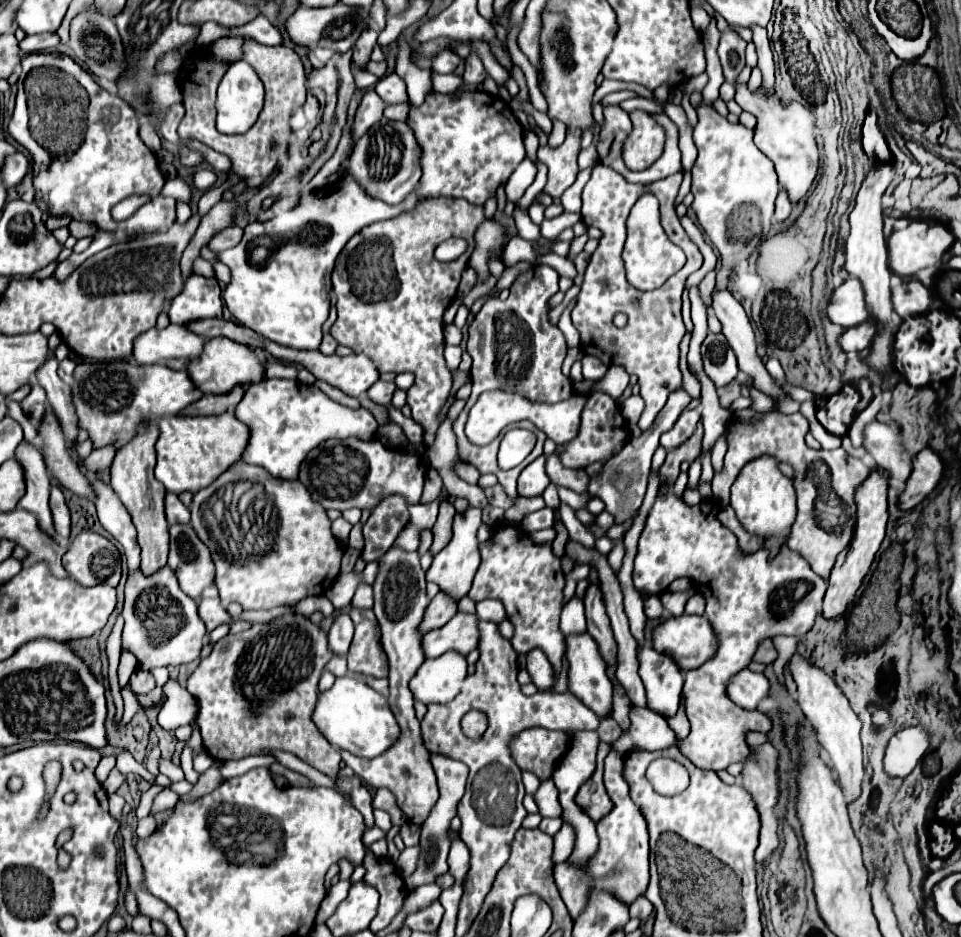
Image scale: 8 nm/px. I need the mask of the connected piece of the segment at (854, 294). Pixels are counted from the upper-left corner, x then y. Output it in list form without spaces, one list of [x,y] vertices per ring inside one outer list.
[[[850,277],[840,287],[836,287],[826,313],[834,323],[842,325],[844,329],[856,327],[864,323],[866,319],[870,319],[872,315],[870,315],[866,293],[864,293],[860,279]]]

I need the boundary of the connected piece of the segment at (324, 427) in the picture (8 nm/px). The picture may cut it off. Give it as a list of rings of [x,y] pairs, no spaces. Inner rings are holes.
[[[264,379],[258,385],[246,389],[242,401],[234,413],[242,423],[250,427],[250,441],[244,451],[244,463],[260,465],[278,479],[294,481],[308,451],[328,439],[350,439],[372,441],[378,429],[376,417],[364,409],[350,409],[332,401],[314,385],[288,379]]]

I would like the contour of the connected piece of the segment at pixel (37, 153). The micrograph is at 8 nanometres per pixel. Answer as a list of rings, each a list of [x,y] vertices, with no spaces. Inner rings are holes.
[[[22,53],[20,55],[22,75],[20,75],[20,87],[24,77],[34,67],[58,67],[72,77],[78,79],[78,83],[88,91],[90,107],[88,107],[88,129],[82,145],[78,151],[62,163],[62,167],[50,167],[54,161],[54,155],[40,145],[32,133],[30,133],[30,117],[28,107],[24,103],[22,89],[16,97],[16,109],[10,119],[8,131],[10,135],[24,145],[32,153],[32,169],[34,169],[34,189],[36,183],[44,183],[44,201],[48,205],[50,213],[68,213],[72,219],[88,219],[90,223],[96,223],[102,231],[130,231],[130,233],[154,233],[166,229],[176,219],[176,201],[160,197],[160,189],[164,185],[164,177],[158,171],[158,159],[156,155],[144,145],[144,141],[138,137],[138,121],[136,113],[128,103],[124,103],[118,95],[112,95],[104,91],[72,57],[62,53]],[[132,195],[150,195],[150,203],[144,203],[132,217],[126,221],[114,221],[110,211],[112,207]]]

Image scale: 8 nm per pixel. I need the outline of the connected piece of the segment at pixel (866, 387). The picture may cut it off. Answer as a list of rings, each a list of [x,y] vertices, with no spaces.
[[[860,379],[858,381],[858,391],[860,391],[860,395],[862,395],[862,399],[860,399],[860,411],[872,401],[872,397],[874,397],[874,393],[872,393],[872,387],[870,387],[870,379]]]

